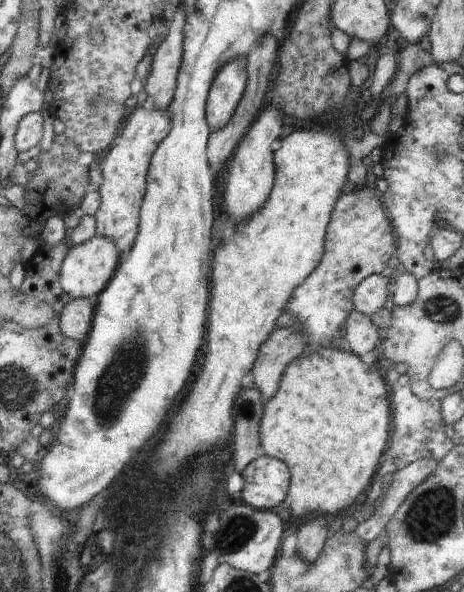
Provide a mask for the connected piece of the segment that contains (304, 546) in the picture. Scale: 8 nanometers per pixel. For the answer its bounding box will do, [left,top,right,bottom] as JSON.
[297,516,329,562]

